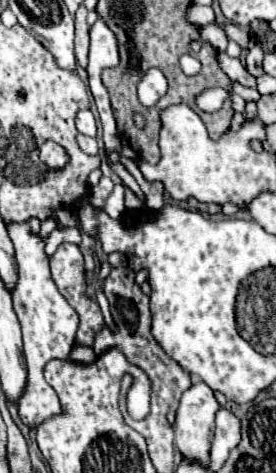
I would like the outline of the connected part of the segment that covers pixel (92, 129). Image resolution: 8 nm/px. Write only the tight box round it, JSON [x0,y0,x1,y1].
[76,110,96,136]

